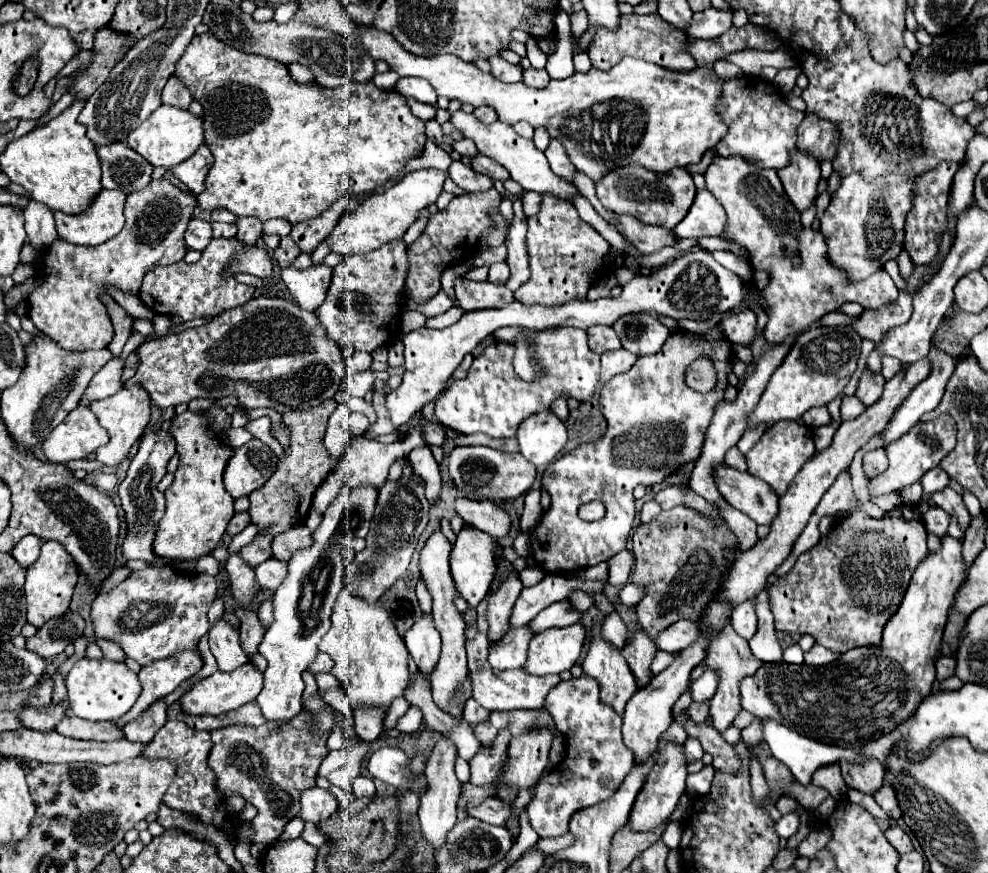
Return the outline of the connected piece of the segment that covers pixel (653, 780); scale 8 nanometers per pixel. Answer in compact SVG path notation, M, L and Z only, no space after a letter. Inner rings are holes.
M664 744L662 752L658 756L658 764L646 778L646 786L642 786L640 794L636 796L636 802L630 812L630 830L632 832L650 832L652 828L664 824L670 820L682 792L686 790L686 760L684 760L684 748L674 744Z

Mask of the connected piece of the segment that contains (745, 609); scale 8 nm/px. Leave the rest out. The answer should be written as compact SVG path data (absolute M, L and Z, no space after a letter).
M746 600L744 604L736 606L732 616L730 616L730 624L736 628L738 636L750 640L756 632L756 614L754 614L754 602Z

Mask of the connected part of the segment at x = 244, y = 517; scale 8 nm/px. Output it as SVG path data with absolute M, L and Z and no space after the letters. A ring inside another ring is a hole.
M238 512L238 514L232 516L232 520L230 520L226 532L228 532L230 536L234 536L234 534L242 532L248 524L250 524L250 516L248 516L248 512Z

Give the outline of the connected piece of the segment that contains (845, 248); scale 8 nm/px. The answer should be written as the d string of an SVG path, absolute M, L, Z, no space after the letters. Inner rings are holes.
M858 172L842 178L840 188L834 192L820 218L820 230L828 240L830 262L846 270L852 280L864 280L880 270L890 258L896 258L904 248L906 214L912 208L916 180L918 176L914 174L886 174L878 176L874 182L866 182Z

